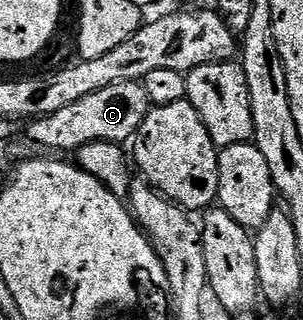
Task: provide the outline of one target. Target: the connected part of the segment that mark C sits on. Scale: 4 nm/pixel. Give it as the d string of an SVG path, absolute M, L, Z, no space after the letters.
M119 82L110 88L102 88L74 104L62 108L62 112L34 118L27 123L28 138L44 150L72 150L78 152L86 144L110 142L124 144L135 139L136 130L146 120L150 103L140 82Z

